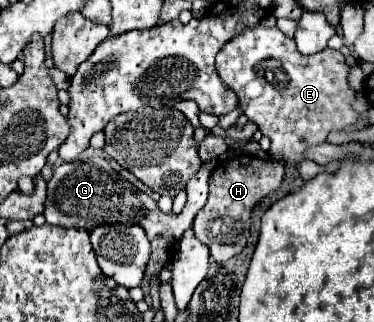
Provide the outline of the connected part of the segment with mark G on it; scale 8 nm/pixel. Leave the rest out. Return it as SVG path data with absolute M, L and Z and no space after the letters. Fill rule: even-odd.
M91 157L85 161L77 159L71 163L63 163L53 169L53 175L47 181L47 199L45 199L43 215L45 215L47 223L51 223L51 225L79 227L79 229L87 229L87 231L91 231L97 225L111 225L111 223L119 223L119 221L129 221L129 223L141 225L151 241L151 251L153 251L153 257L149 259L147 271L145 271L145 277L149 279L151 275L159 275L159 271L163 267L167 267L167 261L171 255L169 247L175 241L179 241L179 237L185 233L185 229L191 227L195 213L207 203L208 179L215 165L217 165L217 161L203 163L198 173L188 181L185 187L187 193L185 209L179 215L175 215L175 213L163 213L151 195L147 195L135 187L137 179L127 169L117 165L113 159Z

